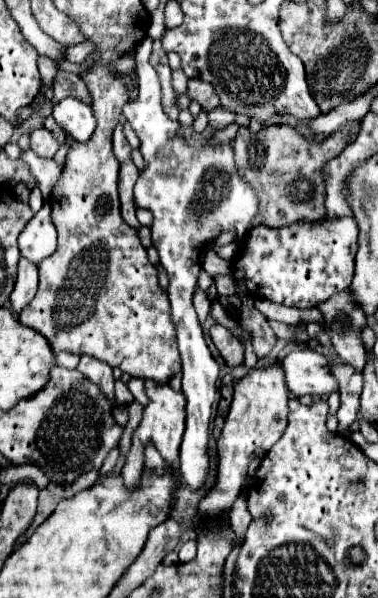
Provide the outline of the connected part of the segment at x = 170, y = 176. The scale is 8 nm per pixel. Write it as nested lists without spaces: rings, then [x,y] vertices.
[[[151,37],[137,47],[137,99],[123,107],[123,115],[135,129],[141,141],[141,155],[145,169],[135,183],[135,205],[153,213],[153,245],[159,251],[161,265],[169,275],[169,305],[173,325],[177,329],[177,347],[183,365],[183,395],[187,399],[187,421],[181,443],[181,477],[197,489],[207,477],[209,457],[209,417],[211,405],[217,393],[219,365],[213,359],[193,307],[193,295],[201,273],[200,253],[203,245],[211,245],[221,233],[233,231],[239,241],[251,227],[259,209],[257,191],[243,181],[233,161],[231,143],[213,145],[213,137],[219,129],[207,125],[197,133],[193,127],[183,127],[179,121],[169,119],[161,107],[161,83],[155,67],[149,65]]]

